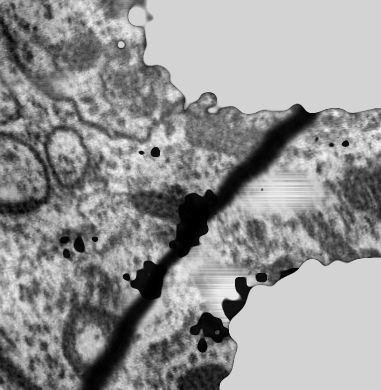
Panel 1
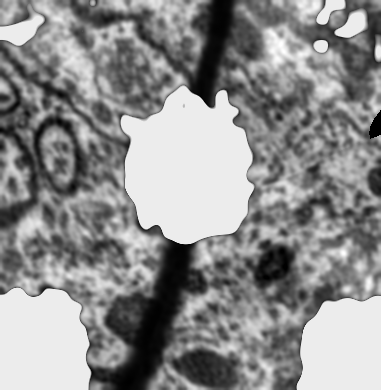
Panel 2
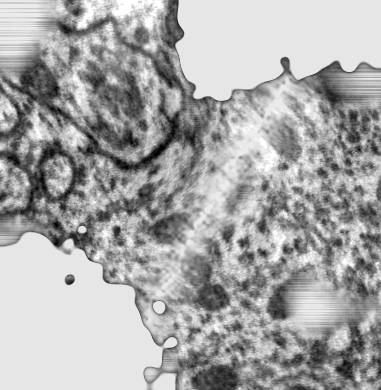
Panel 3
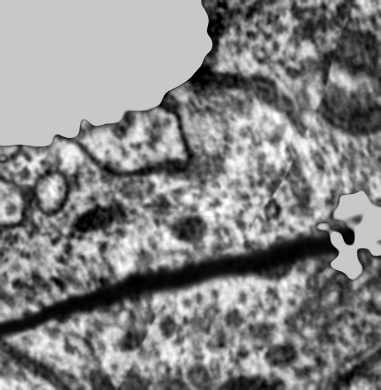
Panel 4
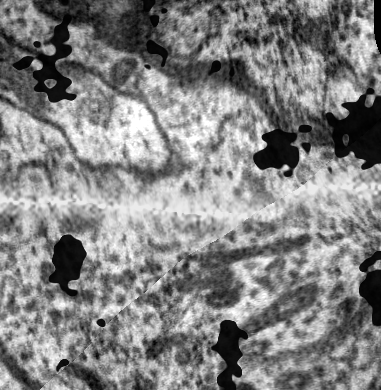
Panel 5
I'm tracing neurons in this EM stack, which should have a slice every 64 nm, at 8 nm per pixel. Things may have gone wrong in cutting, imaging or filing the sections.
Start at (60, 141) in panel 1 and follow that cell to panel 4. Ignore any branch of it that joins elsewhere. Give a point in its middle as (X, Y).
(51, 189)

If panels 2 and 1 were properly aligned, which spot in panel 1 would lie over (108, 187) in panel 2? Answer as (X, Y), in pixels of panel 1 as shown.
(109, 175)

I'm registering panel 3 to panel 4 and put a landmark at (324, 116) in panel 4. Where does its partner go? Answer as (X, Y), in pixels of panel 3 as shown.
(318, 100)

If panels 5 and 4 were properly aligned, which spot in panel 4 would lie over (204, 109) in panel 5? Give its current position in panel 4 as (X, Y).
(229, 128)

